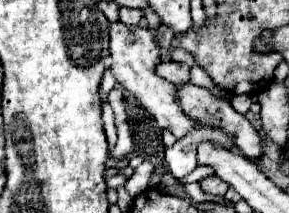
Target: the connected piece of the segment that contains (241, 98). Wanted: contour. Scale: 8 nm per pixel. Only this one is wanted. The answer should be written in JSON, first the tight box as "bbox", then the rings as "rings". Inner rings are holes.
{"bbox":[232,94,254,114],"rings":[[[238,94],[238,96],[232,96],[232,106],[240,112],[240,114],[246,114],[250,104],[254,102],[254,94]]]}

